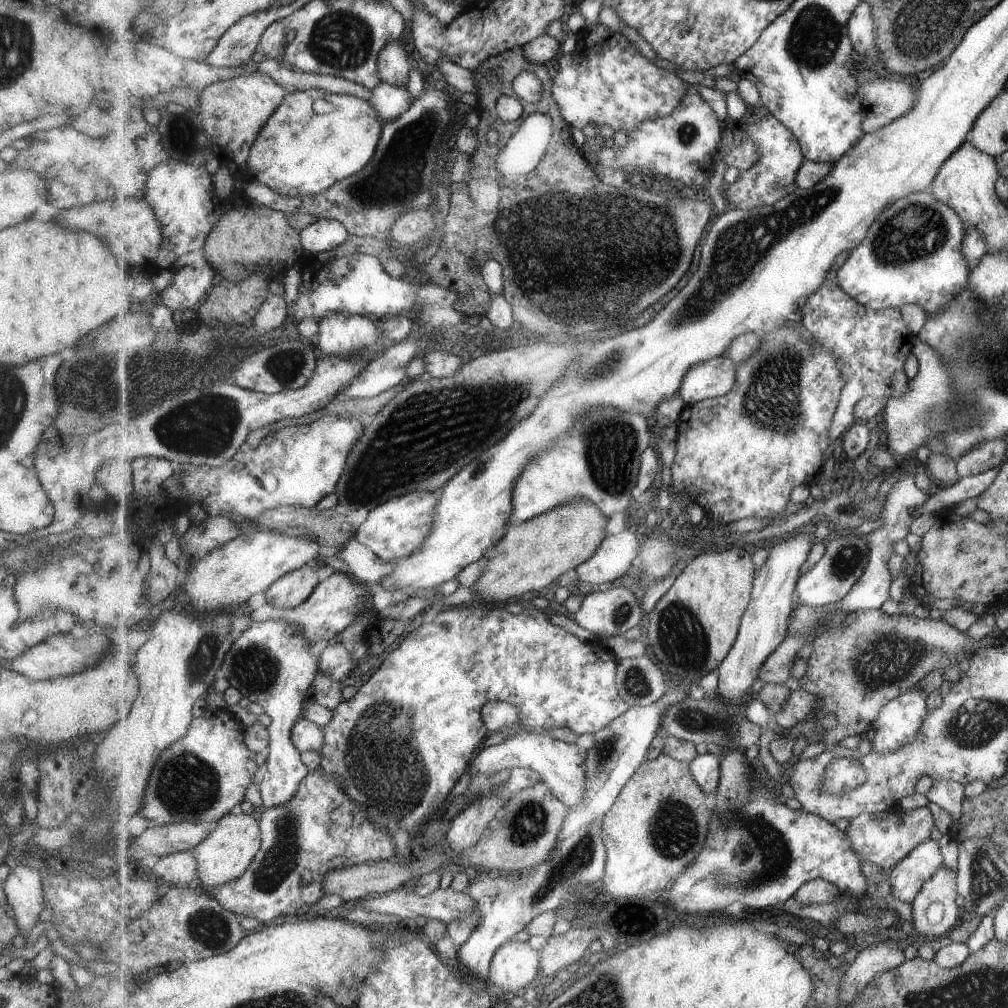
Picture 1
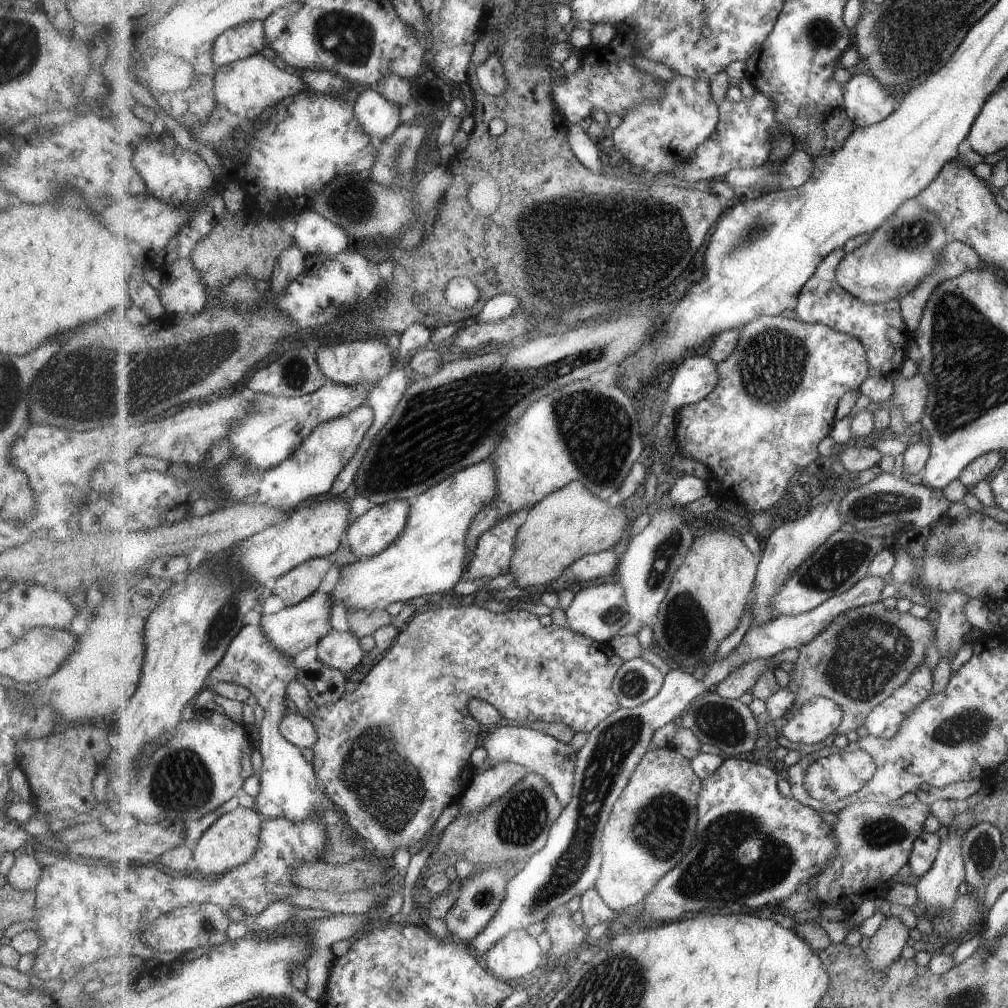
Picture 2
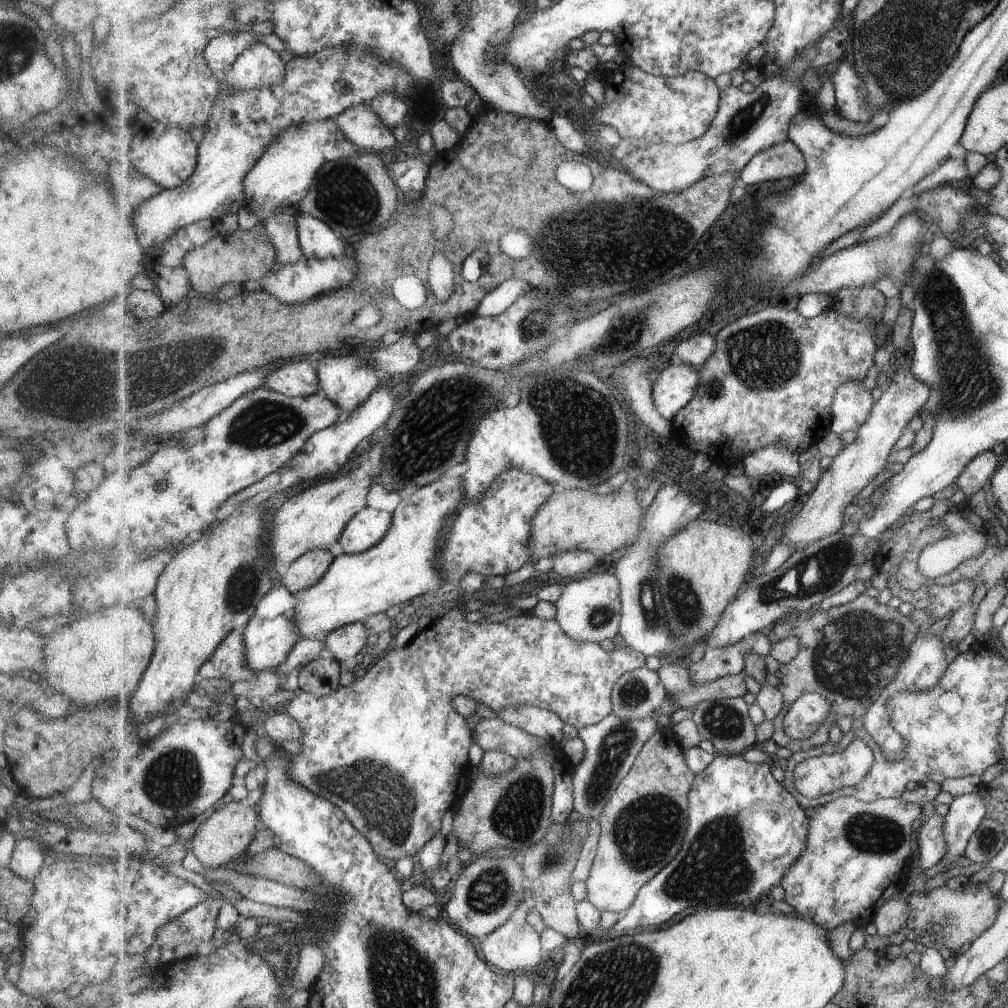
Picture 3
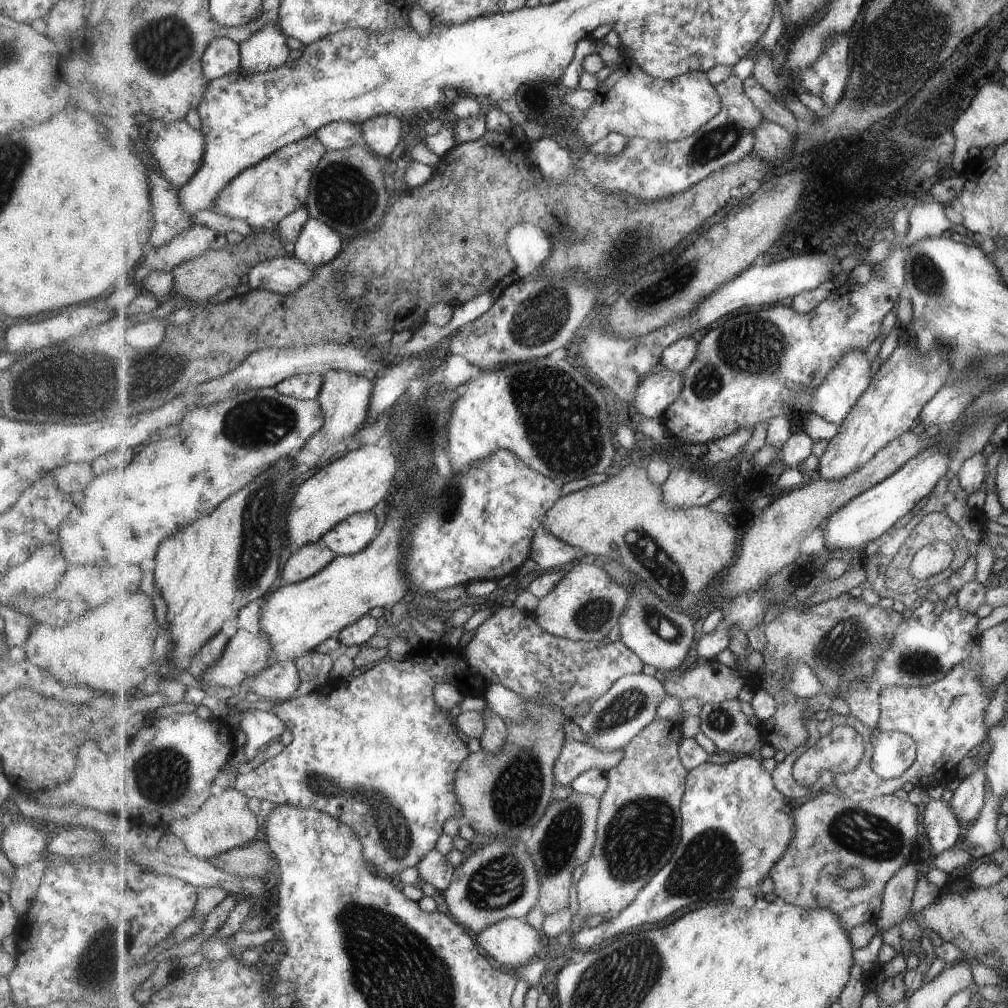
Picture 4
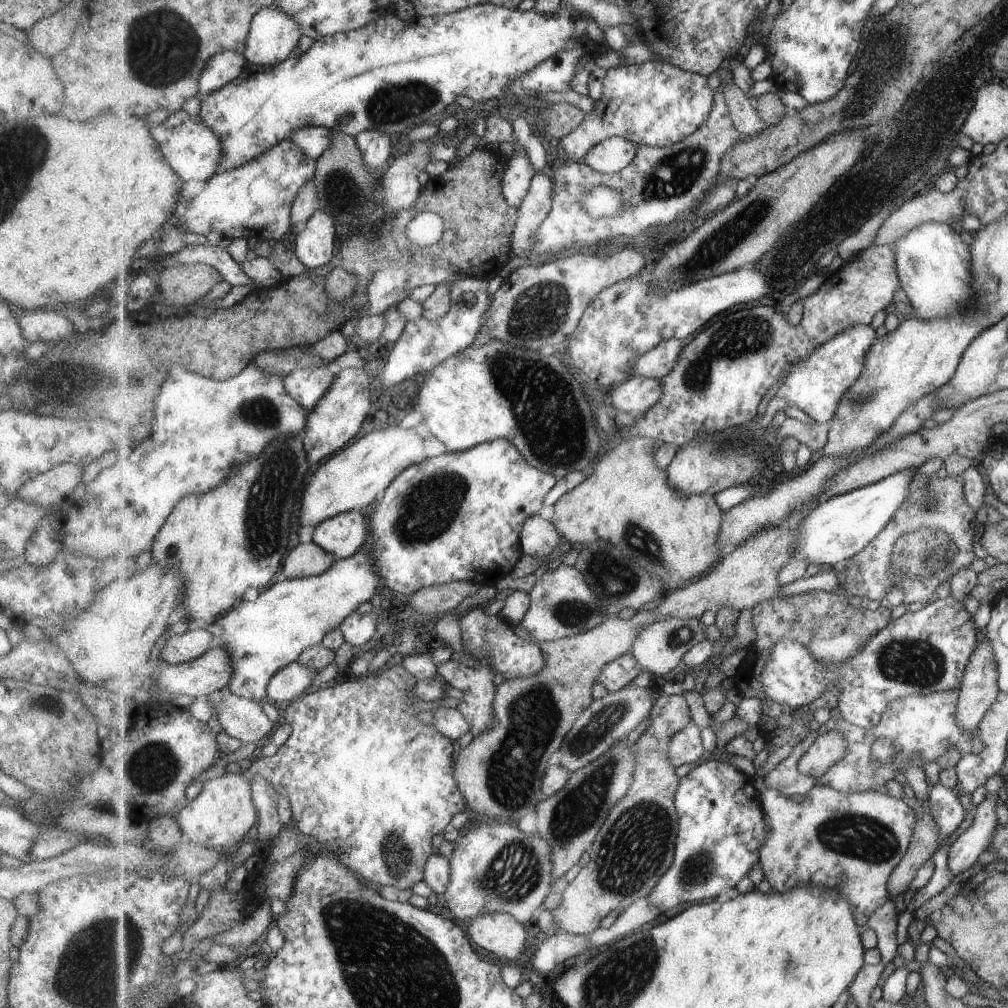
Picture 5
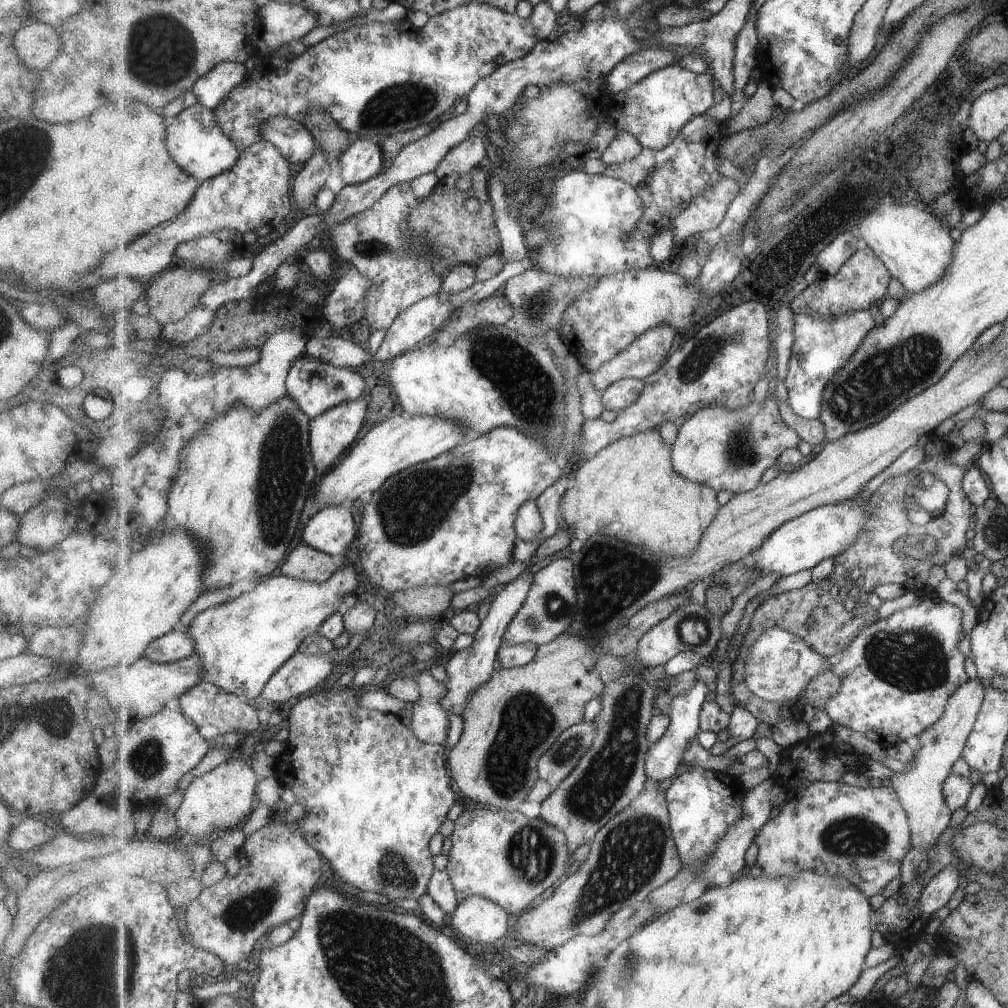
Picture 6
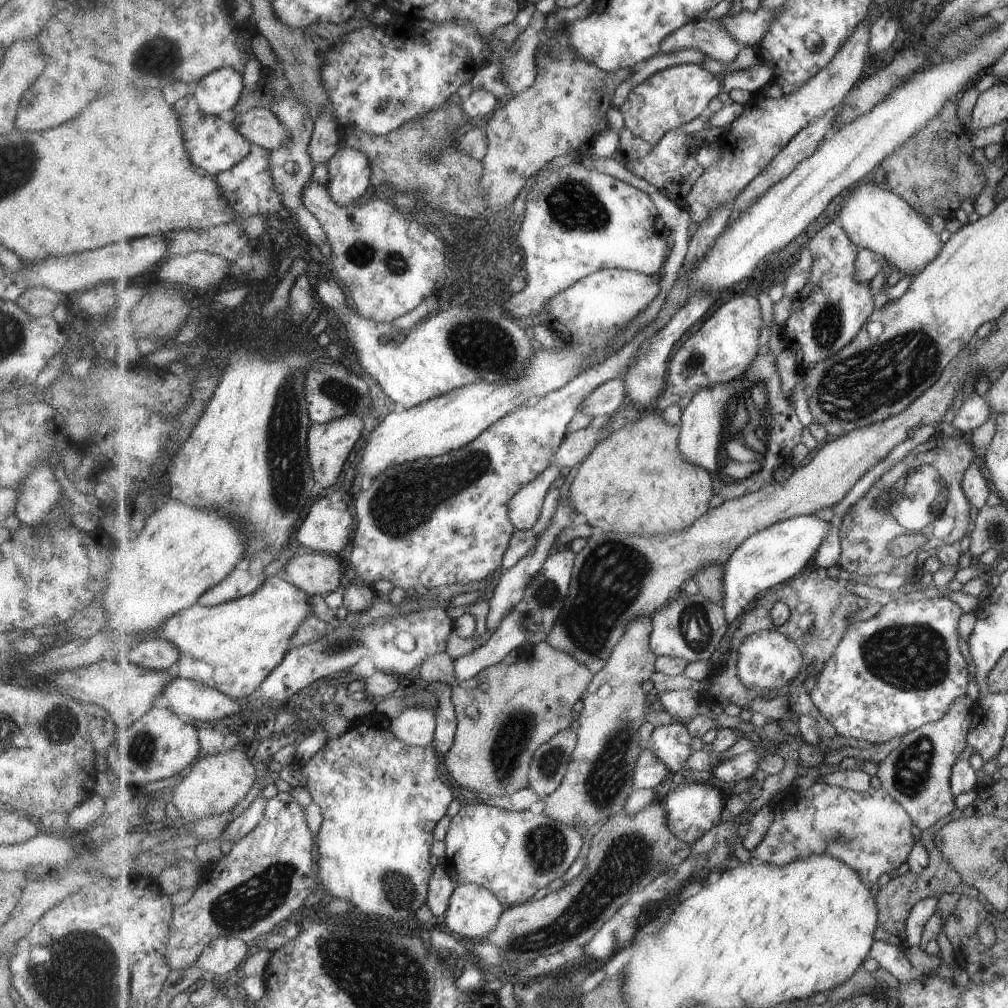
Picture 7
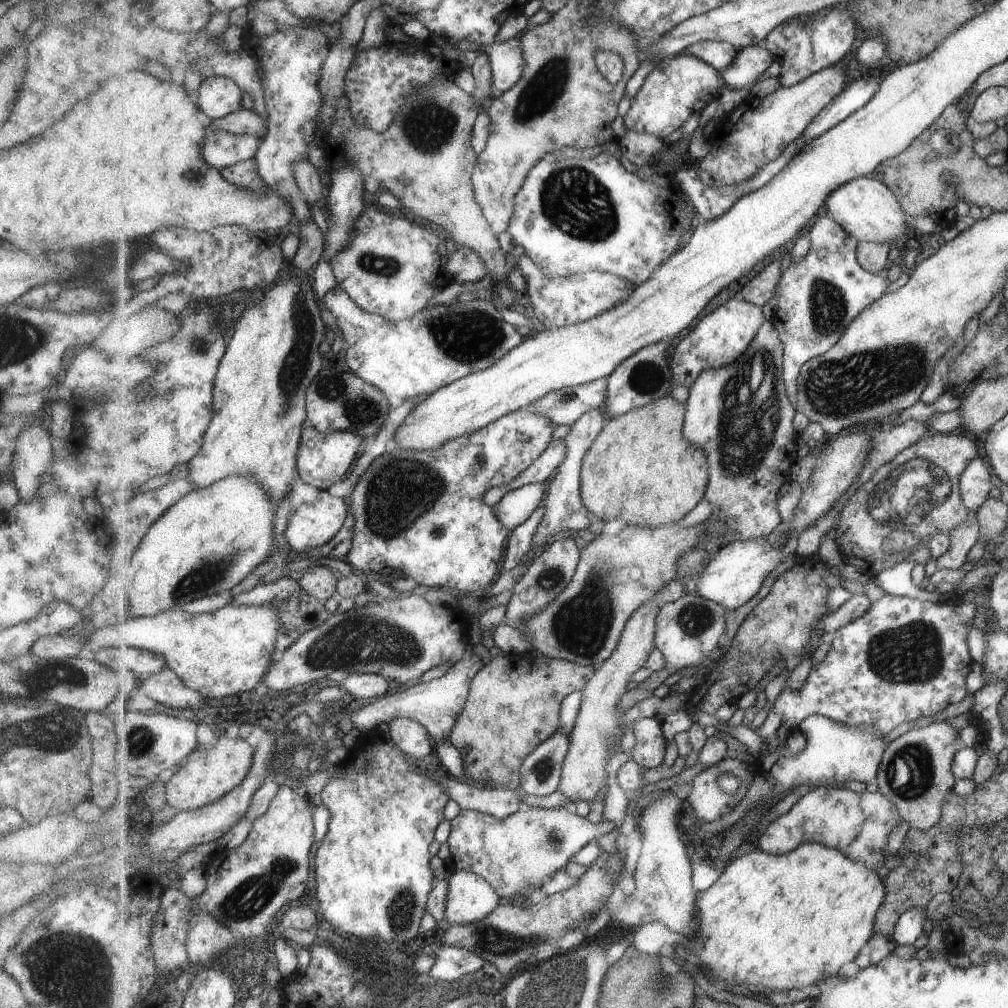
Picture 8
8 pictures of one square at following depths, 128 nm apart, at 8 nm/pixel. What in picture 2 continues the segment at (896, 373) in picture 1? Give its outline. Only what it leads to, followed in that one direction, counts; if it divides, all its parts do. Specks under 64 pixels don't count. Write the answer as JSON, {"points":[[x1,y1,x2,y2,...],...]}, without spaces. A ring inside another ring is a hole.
{"points":[[839,249,824,258,810,282,803,287,802,294,798,296,798,306,794,313,807,323,823,323,839,332,857,337,865,345,870,362,869,380,871,377,880,377,892,381,895,372,899,372,901,364,909,358,909,344,914,339,903,318,902,304,898,300,868,303,847,292,838,283,836,272,845,257,845,252]]}

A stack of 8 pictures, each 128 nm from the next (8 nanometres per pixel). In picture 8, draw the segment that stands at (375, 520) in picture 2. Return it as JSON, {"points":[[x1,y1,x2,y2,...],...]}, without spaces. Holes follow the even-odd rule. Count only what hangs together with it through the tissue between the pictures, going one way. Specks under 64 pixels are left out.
{"points":[[320,491,312,503,299,506,284,532,291,551,303,556,309,548,331,542,343,528,347,506,344,498,335,498,326,491]]}

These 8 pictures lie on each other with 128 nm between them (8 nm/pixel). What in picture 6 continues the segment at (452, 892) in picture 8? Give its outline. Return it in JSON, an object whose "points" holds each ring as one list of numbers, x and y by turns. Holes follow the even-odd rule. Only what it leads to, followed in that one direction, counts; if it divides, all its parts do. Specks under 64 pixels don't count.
{"points":[[481,894,465,896,450,916,452,927,459,935,483,945,487,952,493,942,507,937,513,924,513,918,505,908]]}

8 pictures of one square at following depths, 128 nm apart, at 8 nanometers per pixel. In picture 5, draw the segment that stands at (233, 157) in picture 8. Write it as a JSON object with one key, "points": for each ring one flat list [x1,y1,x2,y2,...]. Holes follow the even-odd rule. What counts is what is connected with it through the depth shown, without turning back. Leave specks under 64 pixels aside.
{"points":[[181,110,173,113,156,127,152,127,154,139,159,143,166,161,185,182,208,181,218,172,224,159,224,148,218,134,206,124,201,116,191,116]]}

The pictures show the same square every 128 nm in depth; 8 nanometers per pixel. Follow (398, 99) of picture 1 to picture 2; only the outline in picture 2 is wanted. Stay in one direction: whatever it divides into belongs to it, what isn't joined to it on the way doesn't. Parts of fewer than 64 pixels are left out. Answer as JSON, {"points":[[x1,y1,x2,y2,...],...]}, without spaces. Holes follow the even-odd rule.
{"points":[[377,87,359,90,355,114,375,144,390,139,401,122,400,104,391,102]]}

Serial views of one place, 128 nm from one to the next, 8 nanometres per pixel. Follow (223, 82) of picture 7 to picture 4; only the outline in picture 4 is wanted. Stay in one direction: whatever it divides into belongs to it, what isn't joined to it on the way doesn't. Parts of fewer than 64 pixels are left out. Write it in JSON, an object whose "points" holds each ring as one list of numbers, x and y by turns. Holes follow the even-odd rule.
{"points":[[231,38,217,39,205,51,202,62,203,72,210,82,236,72,242,67,240,44]]}

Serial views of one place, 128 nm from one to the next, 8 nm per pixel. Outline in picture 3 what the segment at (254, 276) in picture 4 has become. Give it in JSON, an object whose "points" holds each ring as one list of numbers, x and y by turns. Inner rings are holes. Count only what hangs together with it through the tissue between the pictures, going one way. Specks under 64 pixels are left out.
{"points":[[305,258,295,262,295,264,281,264,277,262,265,276,263,276,261,284,263,290,272,296,279,298,285,304,301,304,301,302,311,302,311,300,319,299,325,294,330,294,343,288,345,284,349,284,357,274,357,268,353,264,335,260,335,258,319,259]]}

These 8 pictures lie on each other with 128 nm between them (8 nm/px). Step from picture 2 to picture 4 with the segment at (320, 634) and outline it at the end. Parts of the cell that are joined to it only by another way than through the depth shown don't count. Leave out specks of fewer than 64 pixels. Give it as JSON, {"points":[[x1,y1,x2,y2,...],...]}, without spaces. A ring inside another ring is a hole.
{"points":[[241,629,229,640,225,654,215,660,215,666,207,668,205,674,197,676,209,686,238,688,247,678,264,672,269,662,271,644,263,632,249,632]]}

